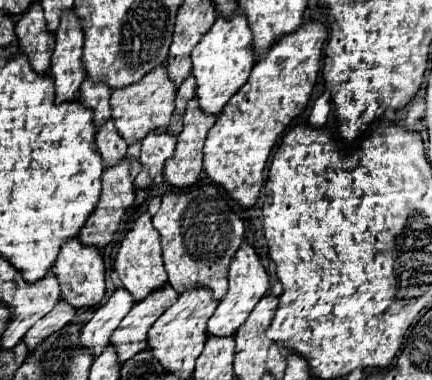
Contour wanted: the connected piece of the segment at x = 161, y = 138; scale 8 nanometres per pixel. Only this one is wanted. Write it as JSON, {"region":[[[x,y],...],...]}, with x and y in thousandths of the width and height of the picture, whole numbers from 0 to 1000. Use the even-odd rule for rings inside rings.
{"region":[[[350,345],[350,355],[331,366],[322,424],[336,439],[336,450],[345,455],[345,466],[359,466],[368,450],[377,450],[377,429],[405,397],[405,371],[410,371],[410,355],[400,355],[391,345],[382,345],[382,350]]]}

